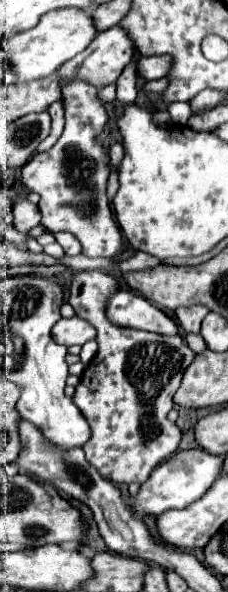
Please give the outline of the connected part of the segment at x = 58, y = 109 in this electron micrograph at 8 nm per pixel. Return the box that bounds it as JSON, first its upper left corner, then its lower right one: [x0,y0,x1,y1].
[38,101,64,151]

